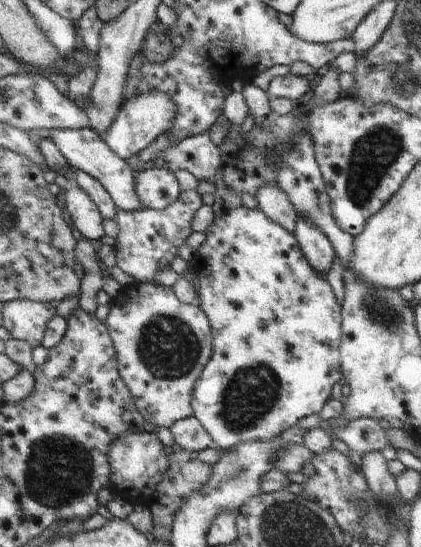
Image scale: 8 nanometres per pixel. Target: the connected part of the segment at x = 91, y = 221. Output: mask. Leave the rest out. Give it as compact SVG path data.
M69 184L69 188L63 192L63 198L65 212L71 216L71 222L83 240L101 240L105 236L101 228L103 218L85 190L81 190L77 184Z

